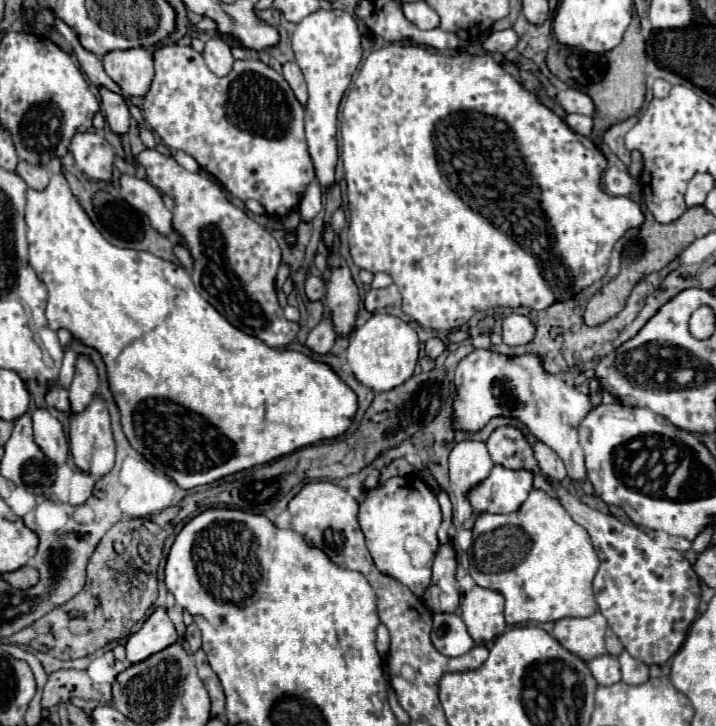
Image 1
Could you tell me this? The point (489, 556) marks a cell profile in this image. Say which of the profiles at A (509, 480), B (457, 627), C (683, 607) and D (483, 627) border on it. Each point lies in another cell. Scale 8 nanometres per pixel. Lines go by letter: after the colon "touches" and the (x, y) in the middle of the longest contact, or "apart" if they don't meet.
A: touches (508, 512)
B: apart
C: touches (591, 544)
D: touches (501, 594)

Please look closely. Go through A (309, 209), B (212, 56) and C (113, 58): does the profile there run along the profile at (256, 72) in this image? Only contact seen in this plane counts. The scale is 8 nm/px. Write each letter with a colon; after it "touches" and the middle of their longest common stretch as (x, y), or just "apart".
A: touches (303, 193)
B: touches (211, 70)
C: touches (153, 73)

